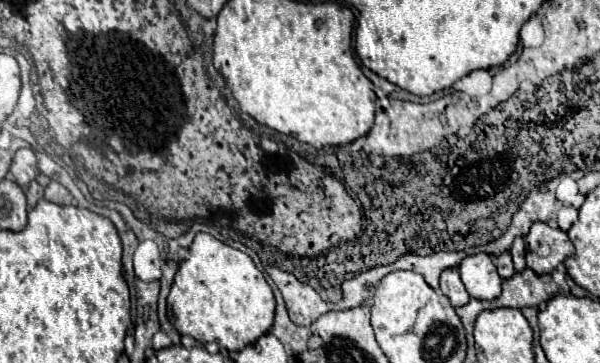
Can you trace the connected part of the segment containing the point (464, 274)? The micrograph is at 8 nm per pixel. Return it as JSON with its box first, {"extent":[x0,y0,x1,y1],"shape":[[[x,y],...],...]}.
{"extent":[459,253,501,299],"shape":[[[477,253],[469,255],[459,265],[461,281],[467,293],[475,299],[495,299],[501,293],[501,277],[495,269],[491,255]]]}

